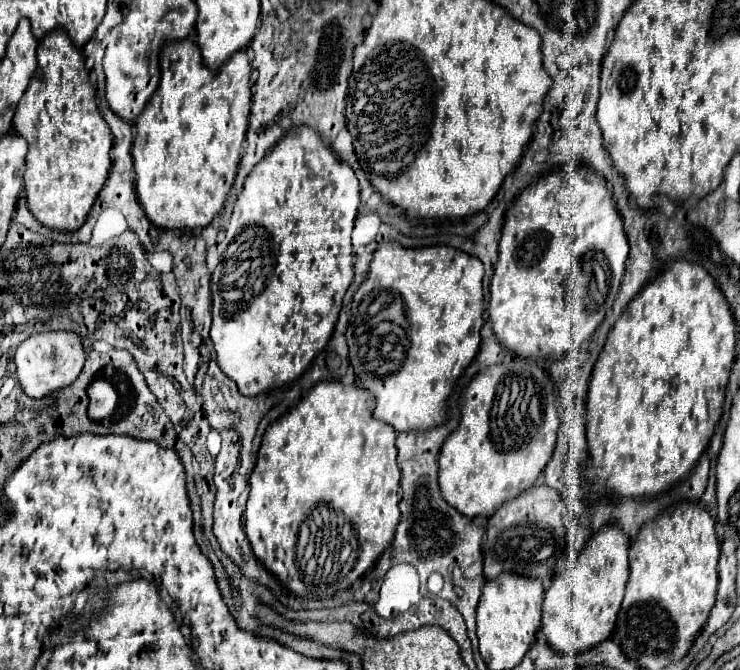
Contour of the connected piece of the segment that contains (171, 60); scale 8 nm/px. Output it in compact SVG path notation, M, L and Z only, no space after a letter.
M179 40L169 42L161 50L161 82L153 96L147 100L143 112L135 122L135 142L133 142L133 166L135 166L135 186L139 202L151 224L165 230L197 230L211 224L211 220L221 214L225 200L231 192L237 164L241 156L241 144L249 126L251 112L251 86L249 86L251 64L245 52L235 56L221 66L215 74L201 62L201 52L195 42Z

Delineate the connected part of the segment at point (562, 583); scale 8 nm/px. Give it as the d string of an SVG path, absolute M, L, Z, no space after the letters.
M603 526L585 546L573 568L557 574L545 592L541 632L549 648L561 654L581 654L607 640L615 628L629 576L629 536L619 526Z

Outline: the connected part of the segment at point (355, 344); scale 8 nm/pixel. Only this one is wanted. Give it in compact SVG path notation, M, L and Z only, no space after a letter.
M389 242L379 246L379 250L373 254L373 262L369 268L369 276L367 280L359 286L359 290L353 296L353 308L349 314L349 326L347 326L347 344L349 344L349 362L355 370L355 376L359 380L359 386L373 392L375 400L377 400L377 408L375 408L375 416L379 416L383 422L389 422L399 434L403 432L419 432L419 430L427 430L427 428L437 428L447 420L447 402L449 396L455 390L455 382L459 380L459 376L463 374L463 370L473 362L473 358L479 352L479 342L481 342L481 326L483 326L483 288L481 288L481 280L483 280L483 264L479 258L461 254L453 248L427 248L427 252L423 252L423 248L403 248L397 242Z

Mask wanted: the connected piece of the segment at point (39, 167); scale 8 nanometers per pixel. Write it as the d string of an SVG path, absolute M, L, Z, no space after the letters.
M53 30L39 40L37 70L17 104L13 126L29 144L25 170L27 208L47 228L79 230L109 178L113 136L95 104L85 58L63 30Z

